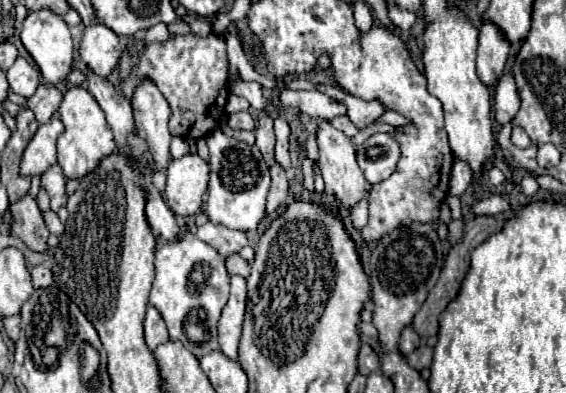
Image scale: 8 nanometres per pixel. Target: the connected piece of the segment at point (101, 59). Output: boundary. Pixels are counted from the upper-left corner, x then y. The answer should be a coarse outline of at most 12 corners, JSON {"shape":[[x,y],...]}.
{"shape":[[106,25],[86,27],[82,61],[100,77],[120,63],[124,41]]}

